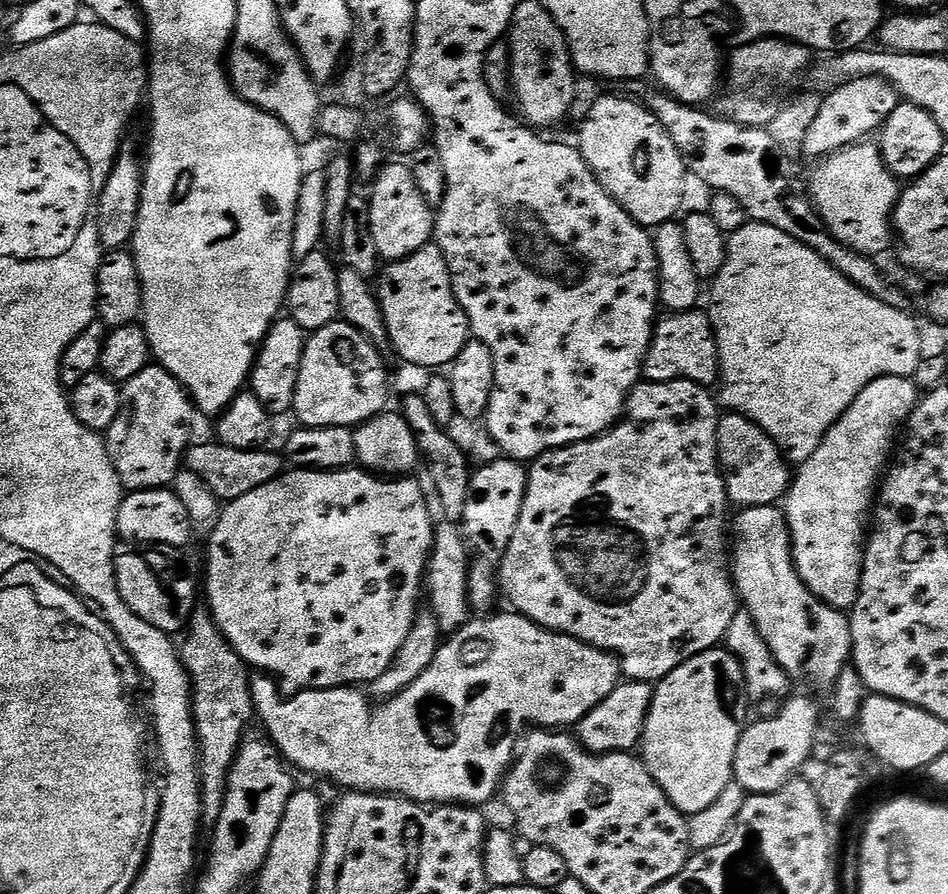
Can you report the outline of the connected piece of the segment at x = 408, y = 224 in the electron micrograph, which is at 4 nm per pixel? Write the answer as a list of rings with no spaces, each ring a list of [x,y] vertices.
[[[407,163],[390,164],[381,167],[368,200],[374,246],[378,246],[378,254],[384,262],[401,260],[422,250],[434,236],[434,210],[426,198],[422,198],[422,190],[418,190],[418,182],[414,182],[411,167]]]

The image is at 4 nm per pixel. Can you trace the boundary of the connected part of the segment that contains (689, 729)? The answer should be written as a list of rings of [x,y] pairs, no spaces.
[[[724,646],[711,648],[690,658],[655,685],[652,705],[644,723],[642,759],[669,802],[685,816],[691,818],[706,810],[706,806],[714,806],[714,802],[718,802],[718,794],[733,783],[734,754],[738,750],[741,731],[749,719],[748,704],[750,697],[744,666]]]

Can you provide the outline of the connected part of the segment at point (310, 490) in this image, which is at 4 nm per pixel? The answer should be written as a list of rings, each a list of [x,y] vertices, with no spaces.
[[[359,466],[341,468],[338,472],[288,470],[266,482],[266,486],[258,486],[258,490],[250,490],[250,494],[242,494],[242,498],[223,505],[218,519],[211,525],[212,537],[208,540],[206,608],[245,664],[279,678],[292,690],[368,686],[373,680],[382,678],[386,666],[394,662],[398,650],[402,650],[402,642],[406,642],[406,634],[410,634],[415,624],[418,615],[416,603],[420,596],[422,600],[422,585],[426,580],[428,557],[432,550],[434,519],[419,482],[412,479],[416,478],[385,478]]]

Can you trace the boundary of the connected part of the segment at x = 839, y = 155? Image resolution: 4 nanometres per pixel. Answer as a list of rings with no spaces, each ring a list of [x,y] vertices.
[[[872,142],[852,144],[823,157],[817,164],[820,165],[812,172],[812,184],[810,180],[810,195],[832,237],[862,256],[879,257],[879,252],[886,251],[888,243],[893,243],[894,213],[902,191],[901,181],[884,164],[879,147]]]

